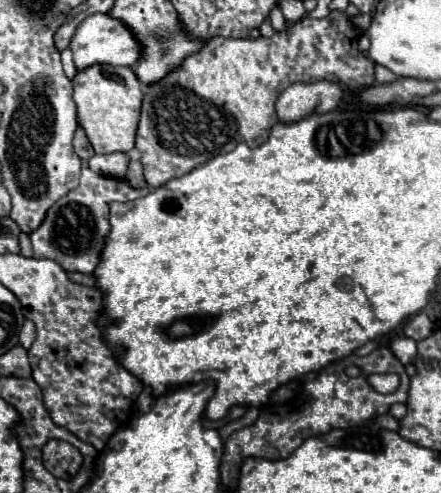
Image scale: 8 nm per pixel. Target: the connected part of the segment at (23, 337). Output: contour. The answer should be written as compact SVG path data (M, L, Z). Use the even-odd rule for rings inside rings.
M26 320L24 326L22 326L22 330L20 330L20 346L28 350L32 346L32 342L34 342L34 336L36 336L34 334L34 324Z

